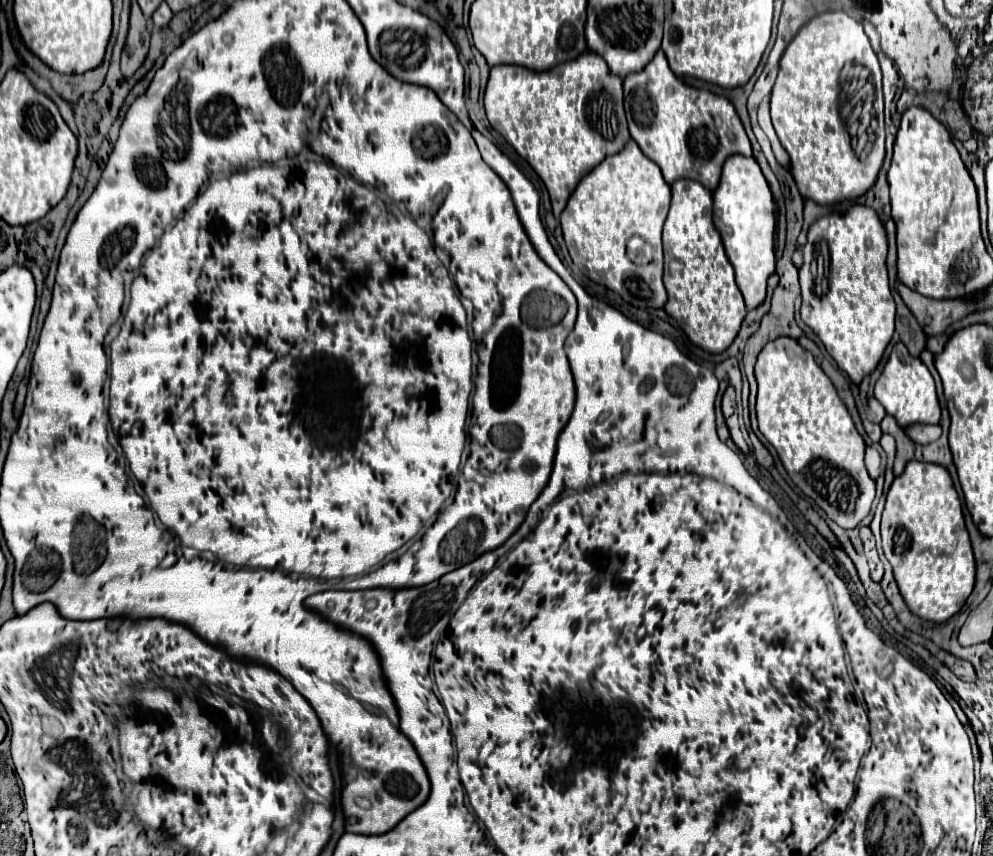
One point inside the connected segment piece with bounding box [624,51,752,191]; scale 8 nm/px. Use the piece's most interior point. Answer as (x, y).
(688, 132)

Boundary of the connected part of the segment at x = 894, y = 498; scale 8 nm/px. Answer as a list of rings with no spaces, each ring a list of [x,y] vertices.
[[[910,461],[904,473],[894,479],[882,513],[882,551],[914,615],[924,621],[944,623],[962,609],[974,587],[976,563],[964,527],[962,505],[944,467]]]

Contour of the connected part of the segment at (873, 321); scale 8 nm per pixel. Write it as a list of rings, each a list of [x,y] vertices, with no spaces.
[[[854,205],[846,213],[832,213],[820,217],[812,223],[808,231],[808,241],[800,247],[804,263],[800,271],[800,287],[802,287],[802,321],[820,337],[828,355],[836,361],[836,365],[848,373],[850,381],[860,385],[860,381],[870,375],[880,363],[886,345],[894,335],[894,315],[896,305],[888,287],[888,271],[886,271],[886,231],[878,219],[878,215],[866,205]]]

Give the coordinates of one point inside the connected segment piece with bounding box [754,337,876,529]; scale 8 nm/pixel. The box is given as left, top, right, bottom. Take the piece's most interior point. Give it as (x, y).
(799, 412)

